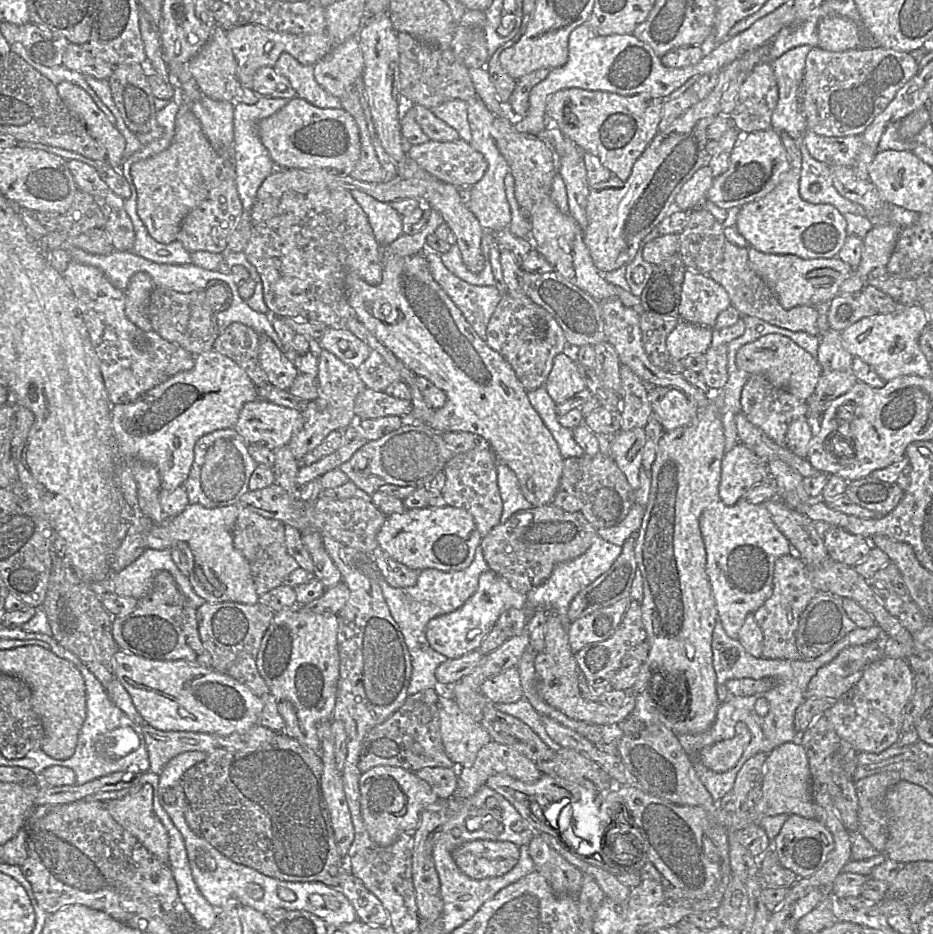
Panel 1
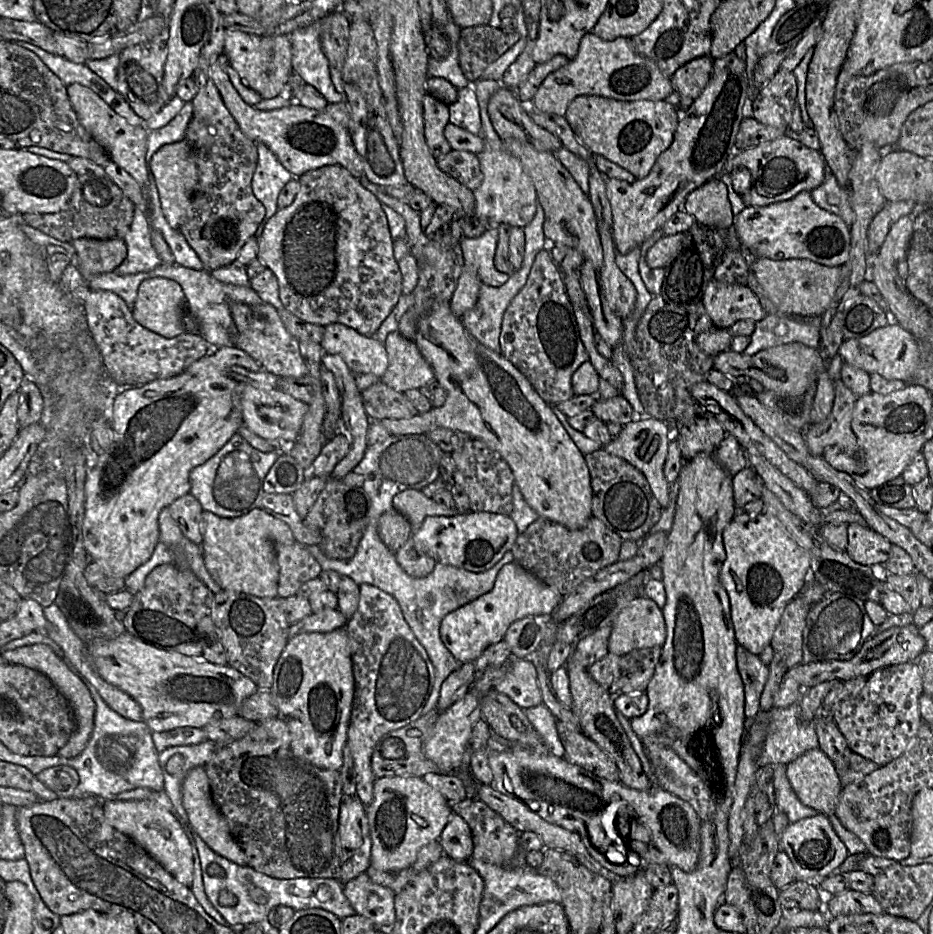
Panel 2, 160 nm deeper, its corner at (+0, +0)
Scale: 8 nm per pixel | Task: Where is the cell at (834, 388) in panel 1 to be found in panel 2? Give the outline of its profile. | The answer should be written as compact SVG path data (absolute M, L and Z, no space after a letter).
M839 379L834 381L835 399L828 417L804 431L805 443L813 456L822 456L827 446L840 446L848 454L858 451L851 420L857 396Z

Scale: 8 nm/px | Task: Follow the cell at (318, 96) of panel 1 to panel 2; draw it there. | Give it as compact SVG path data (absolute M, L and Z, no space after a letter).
M319 20L297 29L290 38L293 72L317 89L328 103L345 102L331 79L328 59L321 47Z

